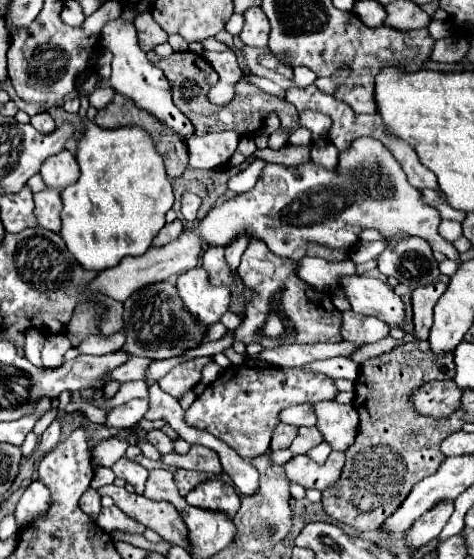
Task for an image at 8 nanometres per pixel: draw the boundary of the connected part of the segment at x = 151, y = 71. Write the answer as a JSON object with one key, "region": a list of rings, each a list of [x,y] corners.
{"region":[[[118,17],[114,21],[108,21],[106,27],[102,29],[102,47],[112,53],[110,85],[116,91],[120,91],[122,95],[130,97],[140,109],[158,117],[166,127],[170,127],[174,133],[178,133],[184,141],[188,141],[194,135],[194,127],[192,127],[190,119],[184,113],[180,113],[178,107],[172,103],[172,91],[170,91],[170,83],[168,83],[166,75],[158,67],[154,67],[148,61],[146,53],[140,49],[134,23],[126,21],[122,17]]]}

